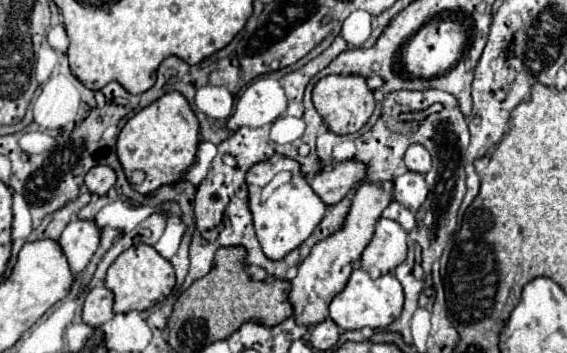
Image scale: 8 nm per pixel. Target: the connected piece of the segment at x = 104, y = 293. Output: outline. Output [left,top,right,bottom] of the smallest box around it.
[82,285,114,327]

